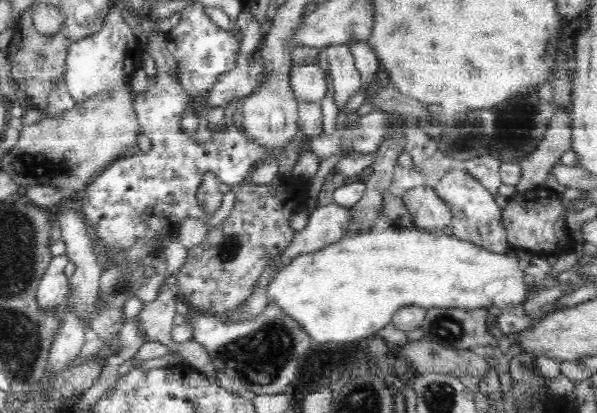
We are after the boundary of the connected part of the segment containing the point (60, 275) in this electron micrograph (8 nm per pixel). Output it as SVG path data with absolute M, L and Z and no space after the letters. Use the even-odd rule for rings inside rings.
M67 254L53 257L36 290L37 303L46 311L54 311L66 302L70 292L69 278L64 274L69 261Z

